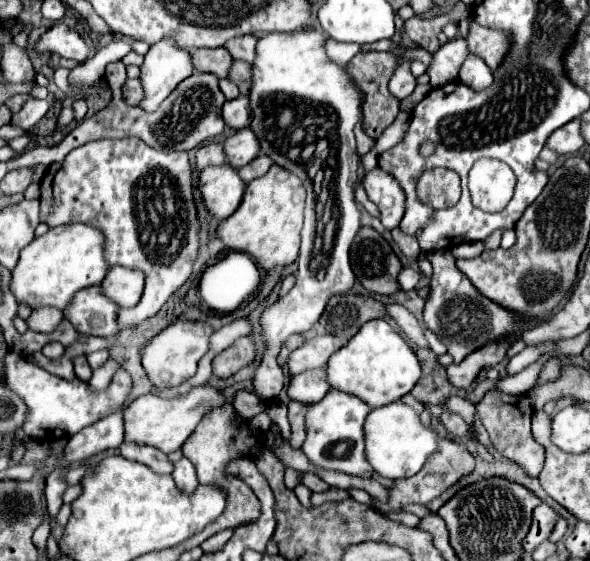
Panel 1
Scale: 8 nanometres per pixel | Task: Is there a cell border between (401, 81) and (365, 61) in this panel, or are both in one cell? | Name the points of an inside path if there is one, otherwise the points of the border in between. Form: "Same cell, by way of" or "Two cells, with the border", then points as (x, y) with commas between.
Two cells, with the border (400, 101), (390, 92), (389, 81), (390, 78), (394, 75), (394, 72), (396, 71), (396, 68), (399, 66), (401, 60)

